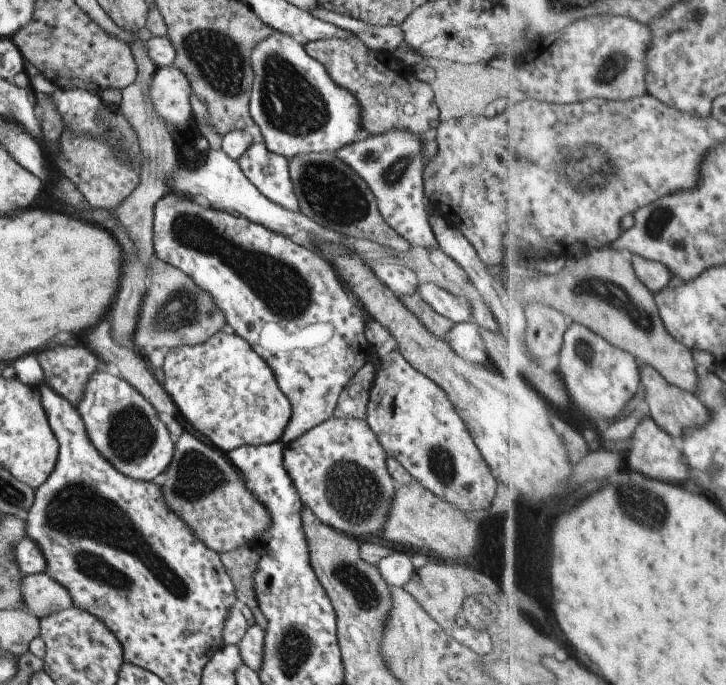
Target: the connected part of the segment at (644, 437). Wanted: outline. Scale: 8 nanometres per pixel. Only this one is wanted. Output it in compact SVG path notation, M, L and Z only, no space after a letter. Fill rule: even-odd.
M652 416L645 417L630 437L630 447L625 454L625 462L629 470L641 475L650 476L651 479L662 480L663 483L683 482L689 479L688 464L682 454L682 446L675 436L670 435Z

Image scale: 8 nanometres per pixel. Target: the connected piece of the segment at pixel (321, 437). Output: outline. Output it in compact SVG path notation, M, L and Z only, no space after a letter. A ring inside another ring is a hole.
M333 416L284 445L282 465L300 502L323 524L358 542L381 531L396 486L386 467L386 452L365 419Z

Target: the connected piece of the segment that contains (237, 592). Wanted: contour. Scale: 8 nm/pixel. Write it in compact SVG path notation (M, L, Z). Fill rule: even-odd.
M247 544L218 554L222 567L232 580L234 600L239 600L252 612L252 619L259 628L264 629L265 617L261 614L256 603L252 587L252 572L258 559L257 551Z

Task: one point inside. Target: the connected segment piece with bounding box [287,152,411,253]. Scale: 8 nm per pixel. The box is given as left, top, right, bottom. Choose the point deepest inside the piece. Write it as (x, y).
(328, 192)

